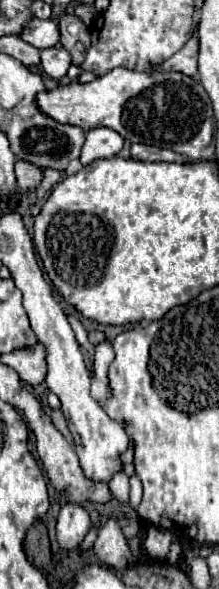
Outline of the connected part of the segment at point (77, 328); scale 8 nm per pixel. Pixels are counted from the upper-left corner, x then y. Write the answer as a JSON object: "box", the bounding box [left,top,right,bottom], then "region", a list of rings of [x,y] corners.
{"box":[69,316,94,366],"region":[[[69,316],[69,324],[71,324],[71,328],[73,328],[73,332],[77,334],[77,340],[79,340],[79,344],[81,344],[82,348],[84,348],[90,355],[91,366],[93,366],[94,361],[94,348],[87,337],[87,332],[85,332],[85,328],[81,326],[81,322],[77,320],[77,318],[73,318],[73,316]]]}

